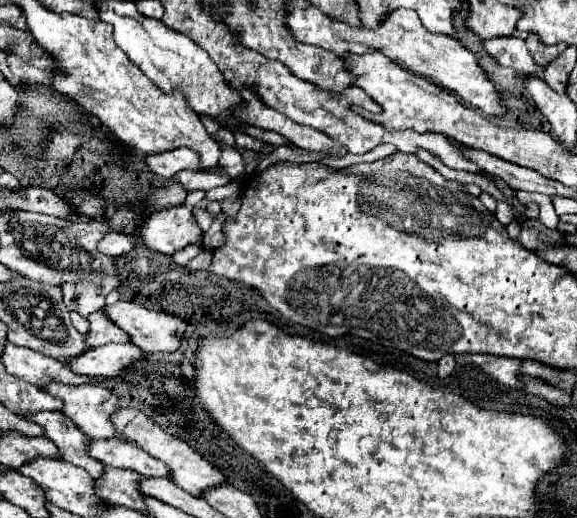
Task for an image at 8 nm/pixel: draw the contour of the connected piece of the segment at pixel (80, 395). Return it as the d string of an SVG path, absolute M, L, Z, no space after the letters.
M49 381L45 387L51 395L63 401L63 415L67 415L89 437L117 435L109 415L119 407L117 397L101 385L63 385Z

